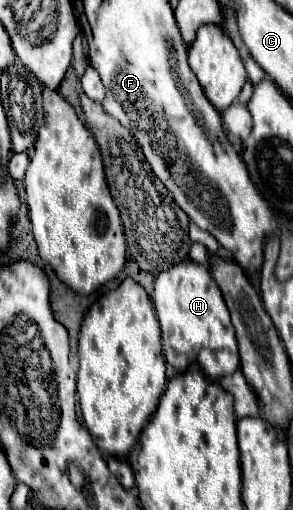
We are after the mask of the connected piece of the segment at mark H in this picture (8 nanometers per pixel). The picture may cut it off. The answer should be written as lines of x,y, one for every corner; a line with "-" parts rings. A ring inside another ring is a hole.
185,261
159,273
155,279
153,307
161,323
165,359
179,373
183,373
189,363
199,363
207,379
217,381
239,369
239,351
229,309
211,271
201,263

